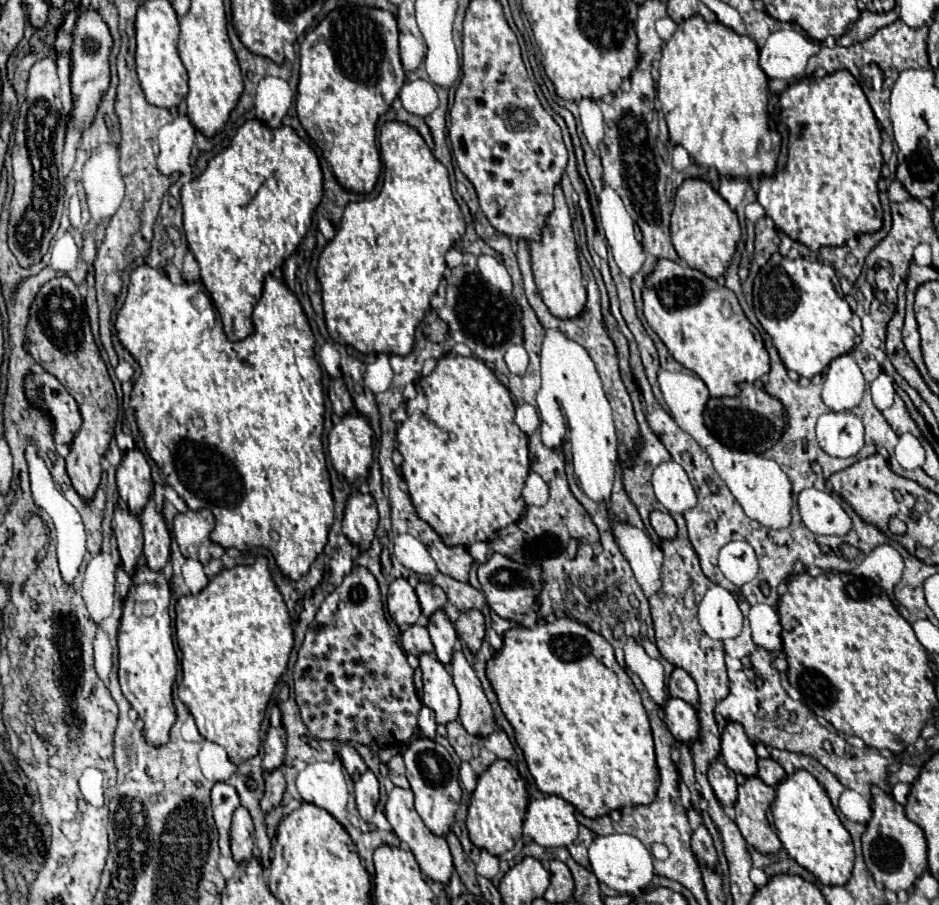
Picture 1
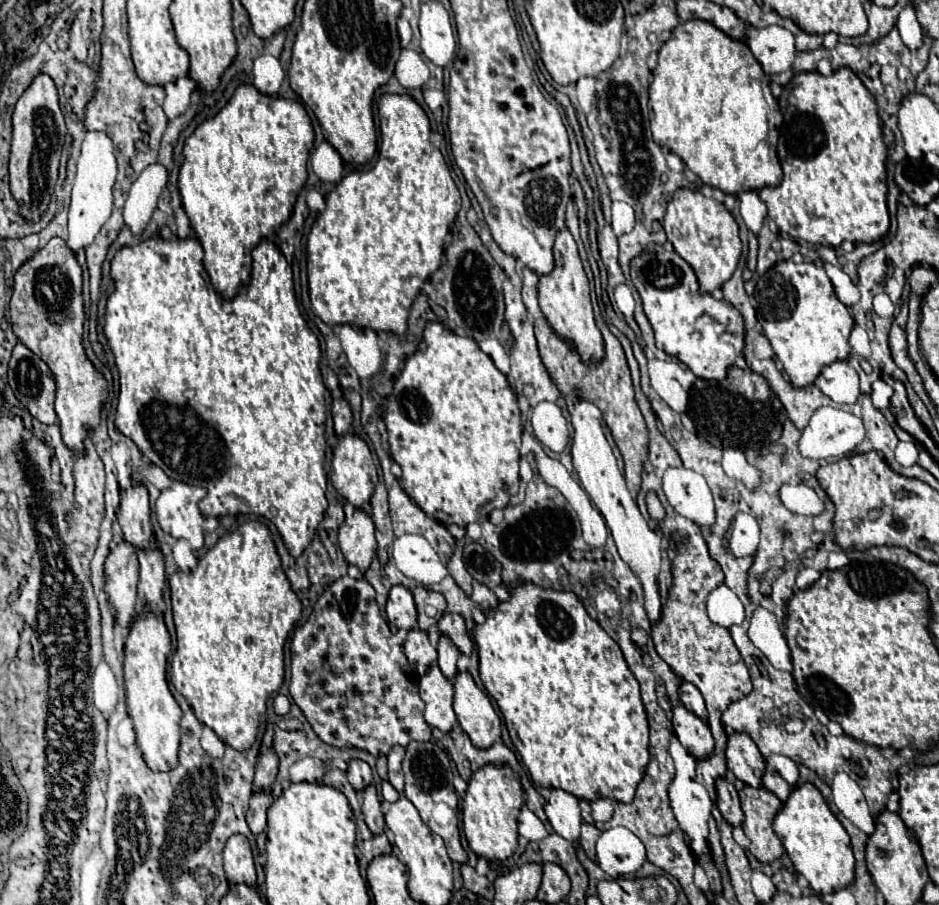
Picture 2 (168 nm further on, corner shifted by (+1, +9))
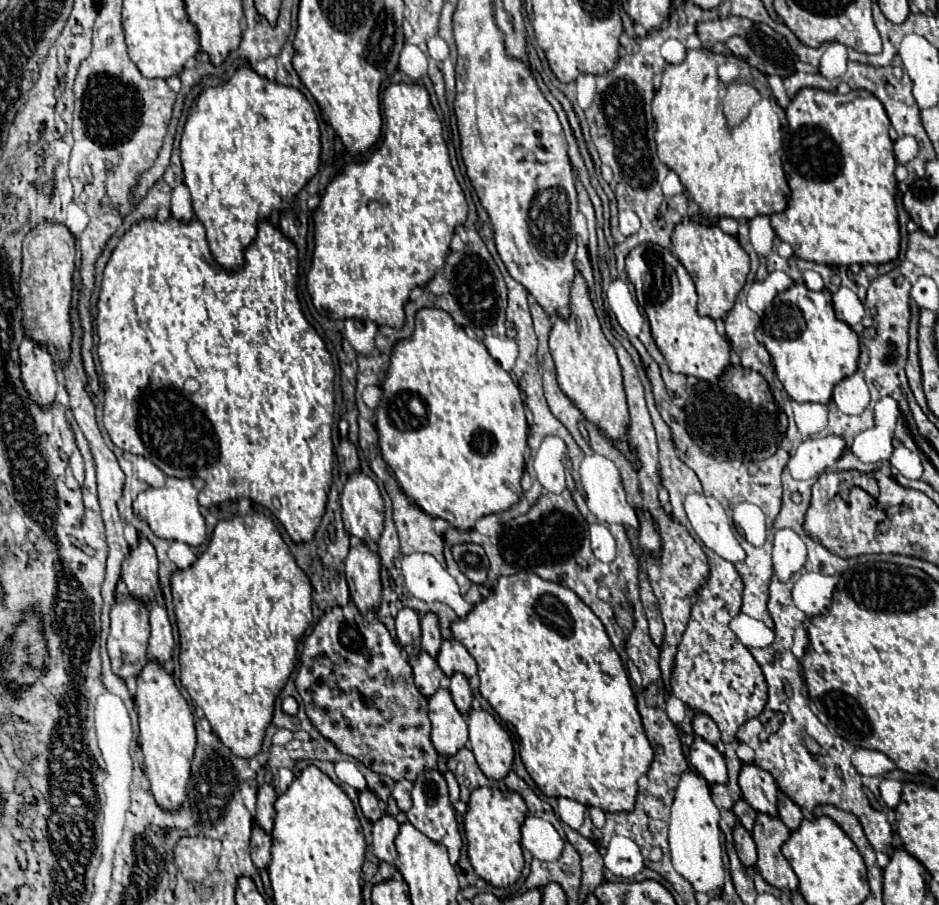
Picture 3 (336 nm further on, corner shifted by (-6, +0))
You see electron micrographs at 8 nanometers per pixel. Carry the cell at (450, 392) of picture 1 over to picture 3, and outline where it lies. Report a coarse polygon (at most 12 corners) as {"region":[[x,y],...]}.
{"region":[[440,308],[392,346],[374,414],[426,514],[520,500],[522,392]]}

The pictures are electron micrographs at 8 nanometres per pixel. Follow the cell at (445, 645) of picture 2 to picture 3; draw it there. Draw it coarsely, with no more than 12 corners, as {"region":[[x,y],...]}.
{"region":[[464,674],[450,678],[450,694],[466,716],[472,710],[472,690]]}

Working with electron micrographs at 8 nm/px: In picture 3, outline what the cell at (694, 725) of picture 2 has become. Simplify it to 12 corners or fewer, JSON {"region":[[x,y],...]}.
{"region":[[694,738],[690,766],[708,784],[726,784],[724,756],[716,746]]}

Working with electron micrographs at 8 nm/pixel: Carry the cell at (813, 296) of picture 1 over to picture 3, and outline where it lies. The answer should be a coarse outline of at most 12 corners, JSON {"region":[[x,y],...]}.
{"region":[[792,284],[758,342],[796,402],[828,404],[860,338],[828,290]]}

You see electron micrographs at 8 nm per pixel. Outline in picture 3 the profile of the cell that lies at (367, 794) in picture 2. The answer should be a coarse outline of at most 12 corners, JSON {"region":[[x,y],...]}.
{"region":[[384,814],[372,828],[374,856],[394,864],[400,824]]}

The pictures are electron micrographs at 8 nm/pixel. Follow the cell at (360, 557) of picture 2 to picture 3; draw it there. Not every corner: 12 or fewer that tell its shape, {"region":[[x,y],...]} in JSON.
{"region":[[366,544],[350,550],[344,572],[360,612],[382,600],[380,558]]}

